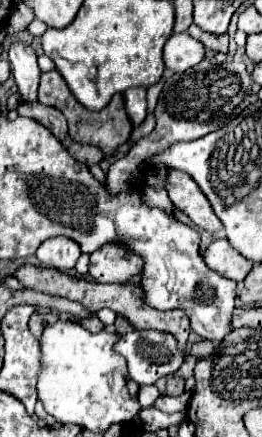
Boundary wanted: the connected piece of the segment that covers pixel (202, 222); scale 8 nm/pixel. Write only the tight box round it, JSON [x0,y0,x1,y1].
[166,169,222,235]

